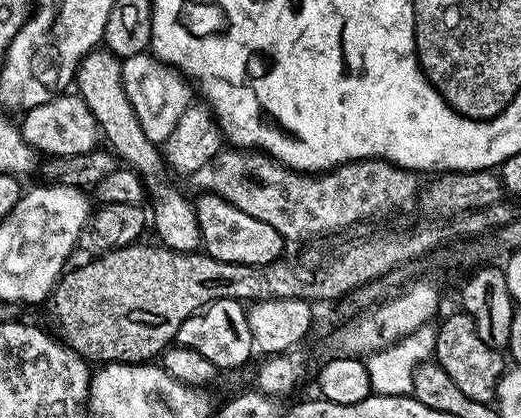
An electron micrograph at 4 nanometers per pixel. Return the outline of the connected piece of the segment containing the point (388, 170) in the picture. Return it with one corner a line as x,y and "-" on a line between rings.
235,146
220,151
202,170
194,170
190,183
200,194
211,194
230,202
230,206
238,206
246,214
258,218
258,222
266,222
266,226
274,226
285,241
308,240
311,236
328,236
331,232
344,232
363,220
372,220
375,216
384,216
387,212
396,212
399,208
408,208
417,203
422,180
415,172
407,168
399,168
379,158
375,160
355,160
349,164
340,164
331,172
298,172
295,168
287,168
279,160
255,150
241,150

